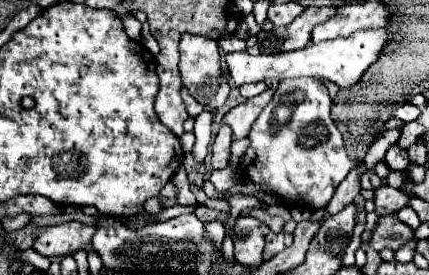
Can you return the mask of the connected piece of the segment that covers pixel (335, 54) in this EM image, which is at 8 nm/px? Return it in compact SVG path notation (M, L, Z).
M383 28L359 30L359 32L351 34L349 38L335 38L335 40L311 44L301 50L283 52L283 54L251 56L245 50L243 52L227 52L225 62L229 68L231 82L235 86L243 86L247 82L259 82L259 80L267 80L267 78L283 80L283 78L299 78L299 76L317 76L317 78L333 80L337 86L347 88L347 86L353 86L361 78L361 74L377 60L383 44L389 38L391 38L391 34L385 32Z

